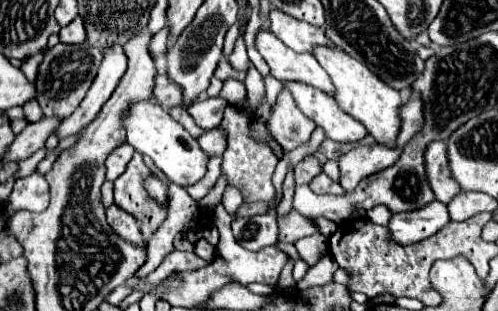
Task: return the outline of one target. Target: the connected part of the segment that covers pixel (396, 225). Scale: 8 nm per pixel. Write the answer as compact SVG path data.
M433 201L423 209L393 215L387 229L395 237L395 241L399 241L399 245L411 245L435 235L447 223L447 207L439 201Z

